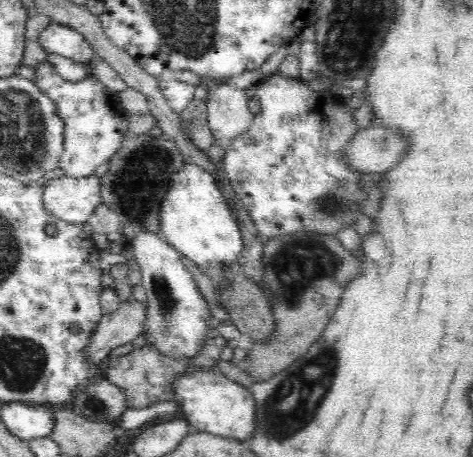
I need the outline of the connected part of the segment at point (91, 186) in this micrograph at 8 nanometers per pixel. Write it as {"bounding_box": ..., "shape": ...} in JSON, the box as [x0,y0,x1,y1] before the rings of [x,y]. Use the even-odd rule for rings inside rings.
{"bounding_box":[43,175,103,225],"shape":[[[63,175],[45,180],[43,203],[57,219],[83,225],[90,220],[95,208],[103,203],[101,181],[95,175],[85,178]]]}

